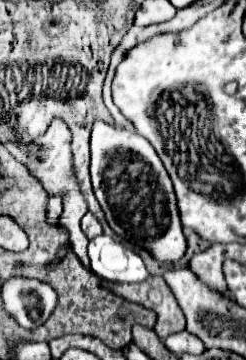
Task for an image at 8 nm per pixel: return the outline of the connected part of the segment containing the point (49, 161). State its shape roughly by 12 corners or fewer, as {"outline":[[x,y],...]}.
{"outline":[[61,119],[27,145],[31,173],[67,209],[85,215]]}

